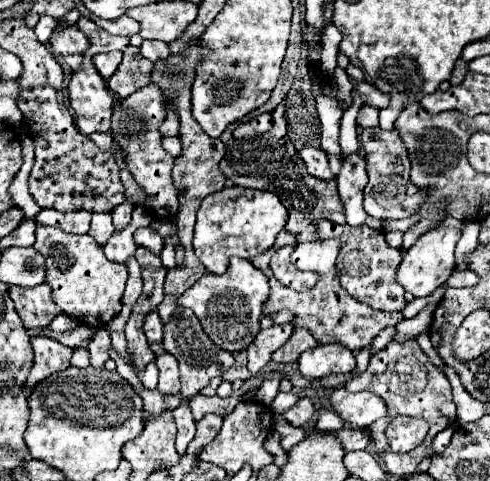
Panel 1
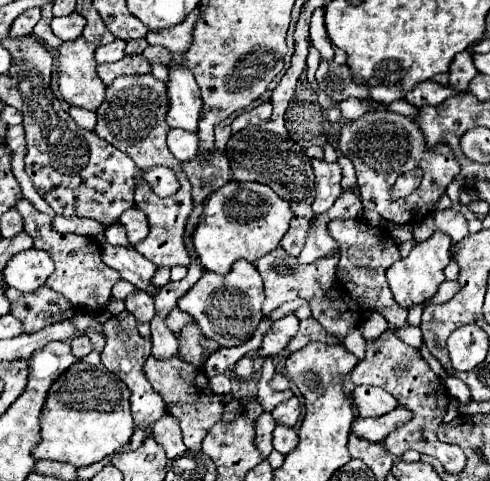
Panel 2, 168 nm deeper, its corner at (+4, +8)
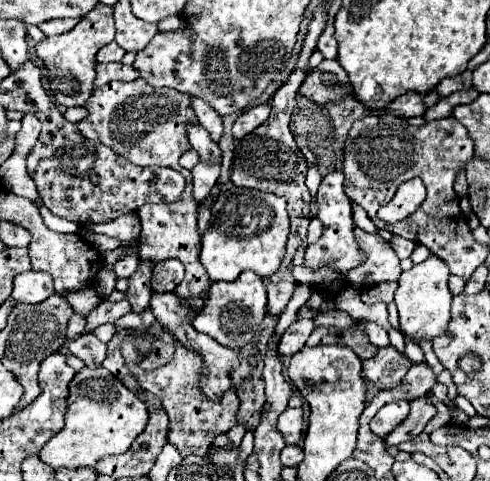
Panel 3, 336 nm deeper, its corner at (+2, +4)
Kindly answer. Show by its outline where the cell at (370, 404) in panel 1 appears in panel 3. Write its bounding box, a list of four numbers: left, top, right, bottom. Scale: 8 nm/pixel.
[370,400,410,440]

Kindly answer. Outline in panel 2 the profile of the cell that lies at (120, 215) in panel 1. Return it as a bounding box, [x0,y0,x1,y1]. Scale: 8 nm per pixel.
[106,222,128,244]

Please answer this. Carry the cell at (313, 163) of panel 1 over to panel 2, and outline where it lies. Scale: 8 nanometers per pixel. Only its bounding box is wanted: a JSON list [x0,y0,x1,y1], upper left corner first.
[312,158,342,214]

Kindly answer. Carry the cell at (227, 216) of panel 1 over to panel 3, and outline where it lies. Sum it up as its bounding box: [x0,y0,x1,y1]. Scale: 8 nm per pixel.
[200,186,290,282]

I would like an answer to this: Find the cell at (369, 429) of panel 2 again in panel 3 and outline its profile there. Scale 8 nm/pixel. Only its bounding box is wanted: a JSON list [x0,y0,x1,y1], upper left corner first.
[386,396,436,446]

